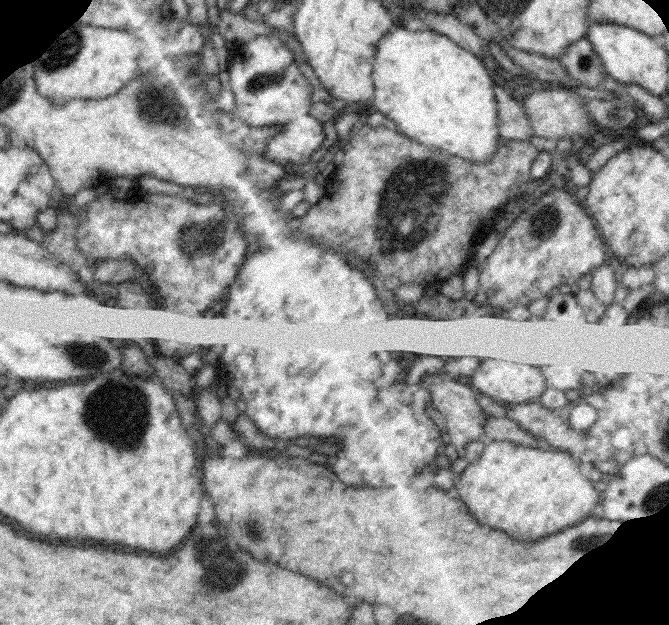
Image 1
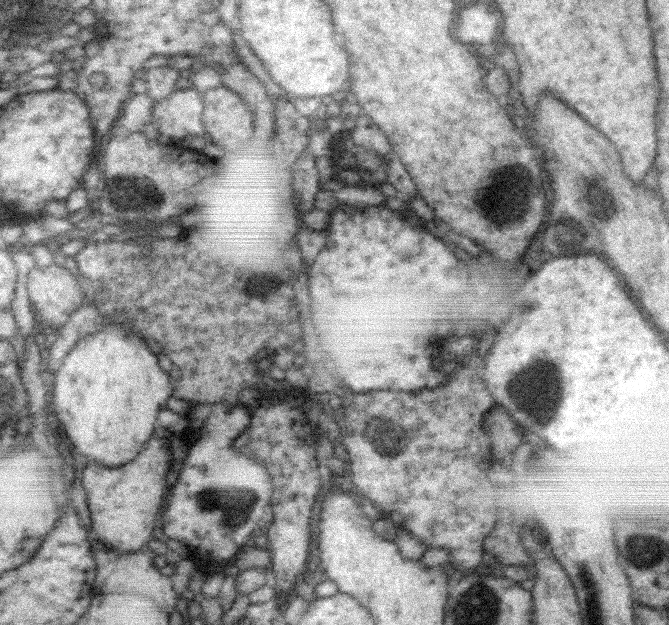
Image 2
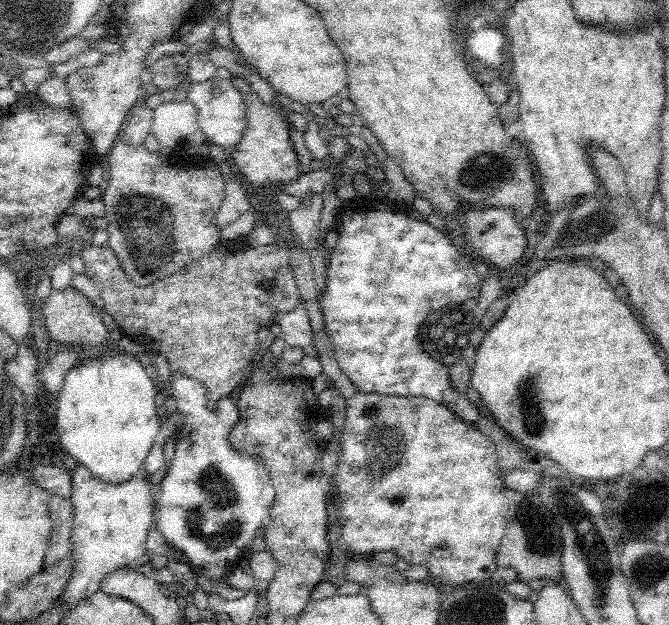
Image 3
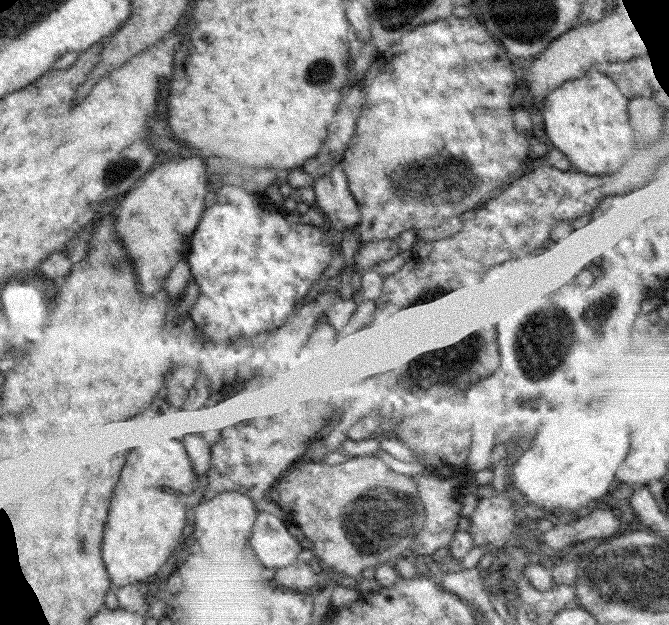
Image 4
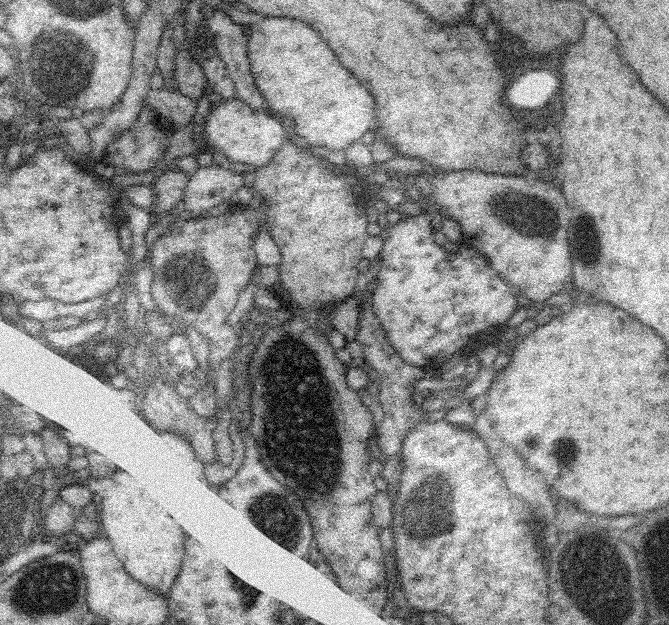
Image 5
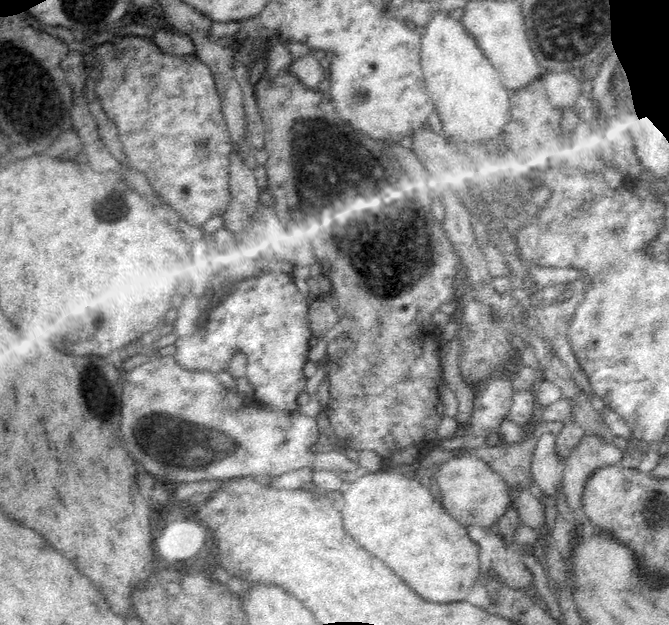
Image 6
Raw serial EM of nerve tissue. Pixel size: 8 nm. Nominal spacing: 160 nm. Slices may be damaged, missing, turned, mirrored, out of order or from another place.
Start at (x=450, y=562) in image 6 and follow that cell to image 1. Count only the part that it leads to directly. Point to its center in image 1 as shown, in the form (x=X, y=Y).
(x=528, y=494)

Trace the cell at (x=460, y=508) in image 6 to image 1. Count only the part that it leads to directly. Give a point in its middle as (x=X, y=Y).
(x=510, y=382)

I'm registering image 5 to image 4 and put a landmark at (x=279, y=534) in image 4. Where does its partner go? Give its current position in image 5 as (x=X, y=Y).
(x=218, y=183)

